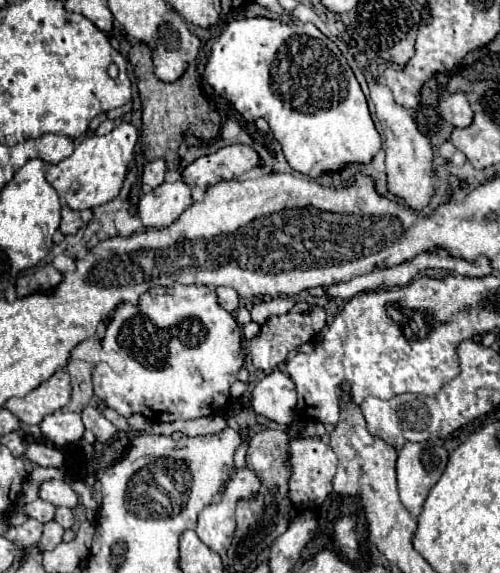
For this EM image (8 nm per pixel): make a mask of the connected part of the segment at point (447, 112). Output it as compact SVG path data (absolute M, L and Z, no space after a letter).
M455 93L447 99L443 99L439 103L439 113L445 121L449 121L455 127L467 127L473 121L473 111L463 93Z

